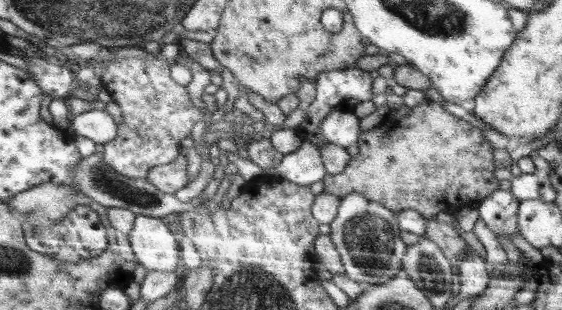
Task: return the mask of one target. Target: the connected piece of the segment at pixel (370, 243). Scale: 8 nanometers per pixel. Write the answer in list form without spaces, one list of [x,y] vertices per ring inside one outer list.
[[[351,193],[340,199],[328,236],[339,252],[344,274],[350,280],[363,285],[383,284],[398,276],[401,271],[401,257],[408,251],[394,211],[363,197],[361,193]]]

